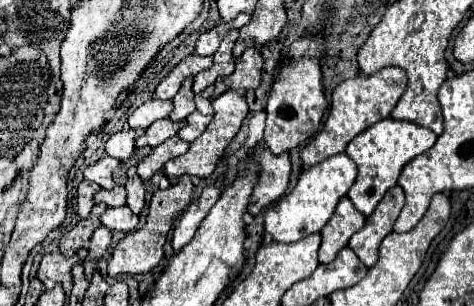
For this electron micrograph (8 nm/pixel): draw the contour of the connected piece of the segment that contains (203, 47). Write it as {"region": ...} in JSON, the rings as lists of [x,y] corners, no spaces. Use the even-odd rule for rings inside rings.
{"region":[[[212,28],[212,30],[204,32],[204,34],[200,34],[200,38],[196,42],[196,54],[200,54],[200,56],[212,56],[218,50],[218,44],[220,44],[220,36]]]}

